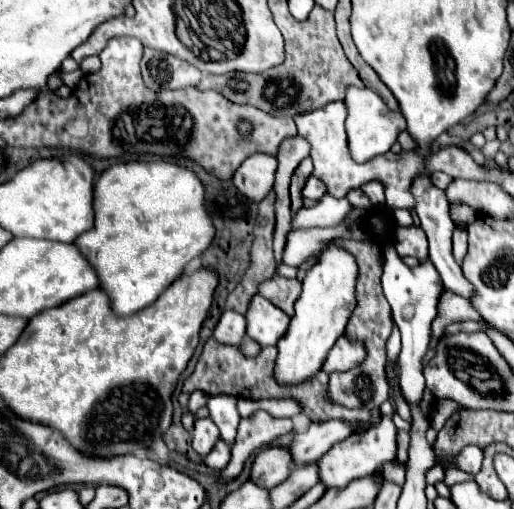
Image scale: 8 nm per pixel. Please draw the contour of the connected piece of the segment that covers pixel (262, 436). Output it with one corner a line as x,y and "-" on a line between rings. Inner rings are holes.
259,410
251,418
241,420
237,442
233,446
233,456
227,468
219,476
219,484
227,484
235,480
247,462
247,458
261,446
271,444
275,438
289,434
293,430
291,418
271,418
271,414

